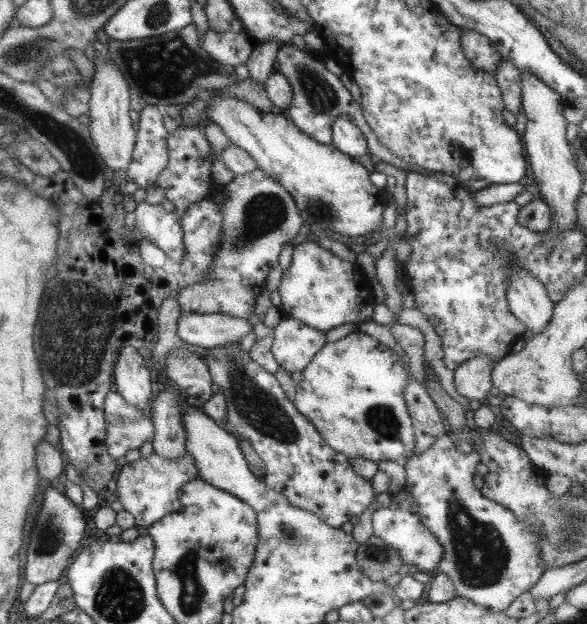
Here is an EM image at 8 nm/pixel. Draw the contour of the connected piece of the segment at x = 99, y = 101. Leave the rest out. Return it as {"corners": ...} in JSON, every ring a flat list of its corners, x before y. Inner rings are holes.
{"corners":[[96,57,92,62,95,65,95,70,92,80,88,83,90,99,87,115,90,124,87,127,89,128,89,135,105,168,114,172,113,178,107,182,107,185,112,186,127,197,137,188,127,177,128,165,132,158,135,143,135,131,128,115,128,110,130,110,128,104,132,95,129,93,126,80,113,65,111,59,110,62,104,63]]}

